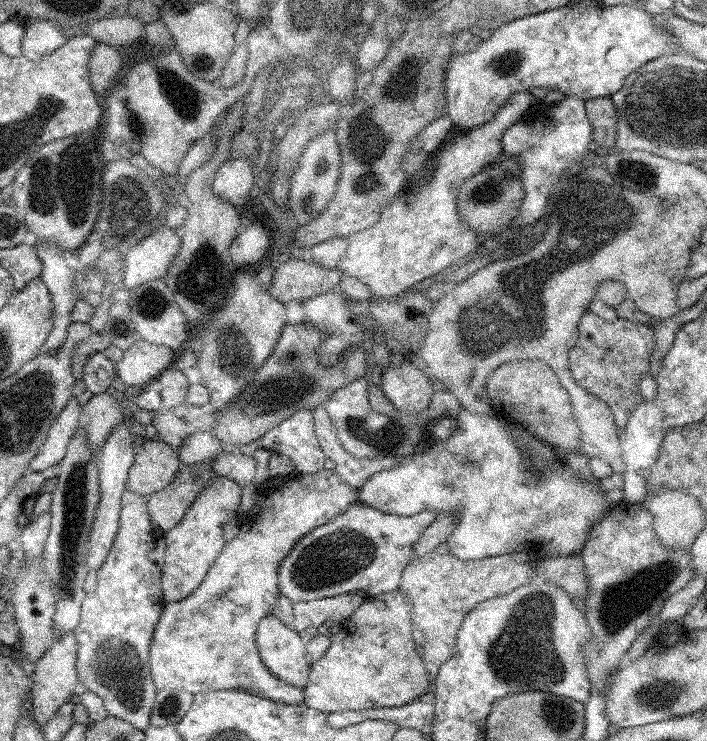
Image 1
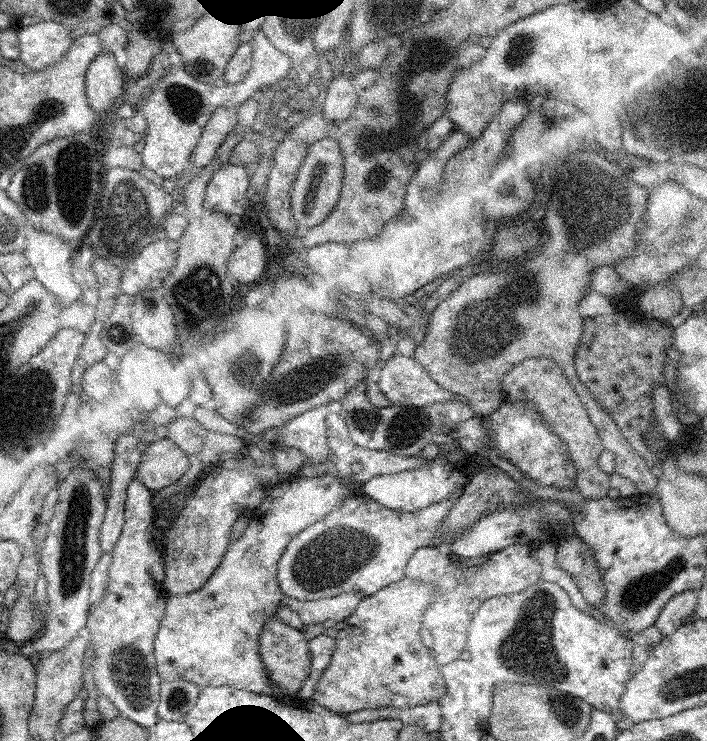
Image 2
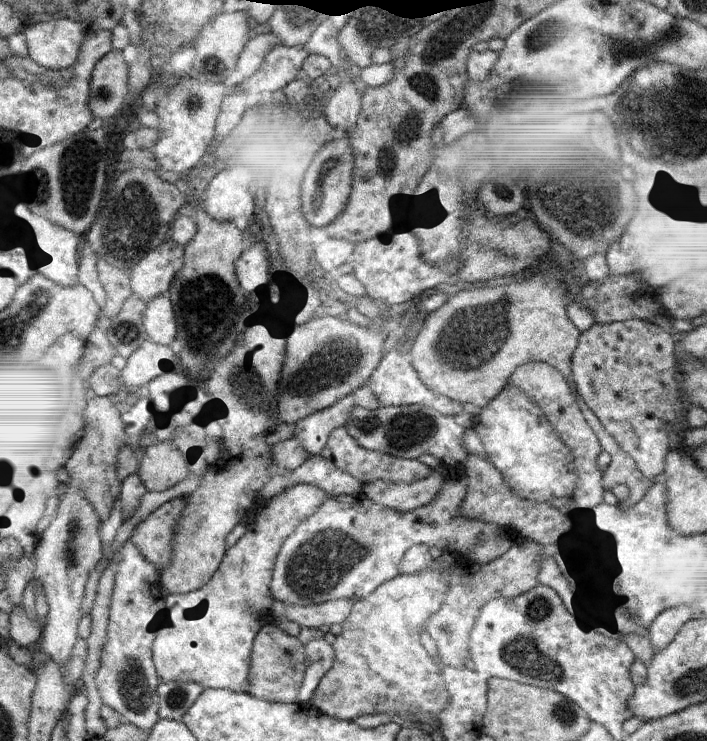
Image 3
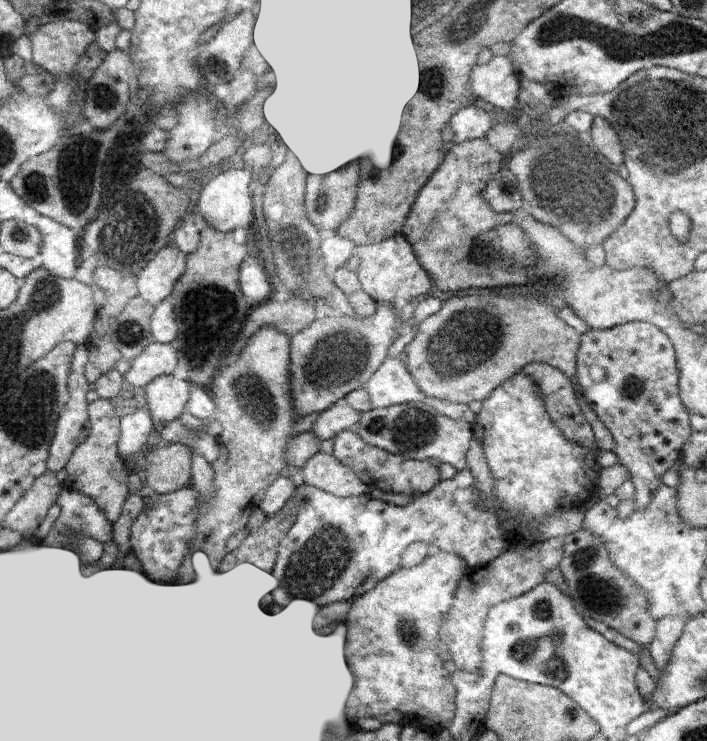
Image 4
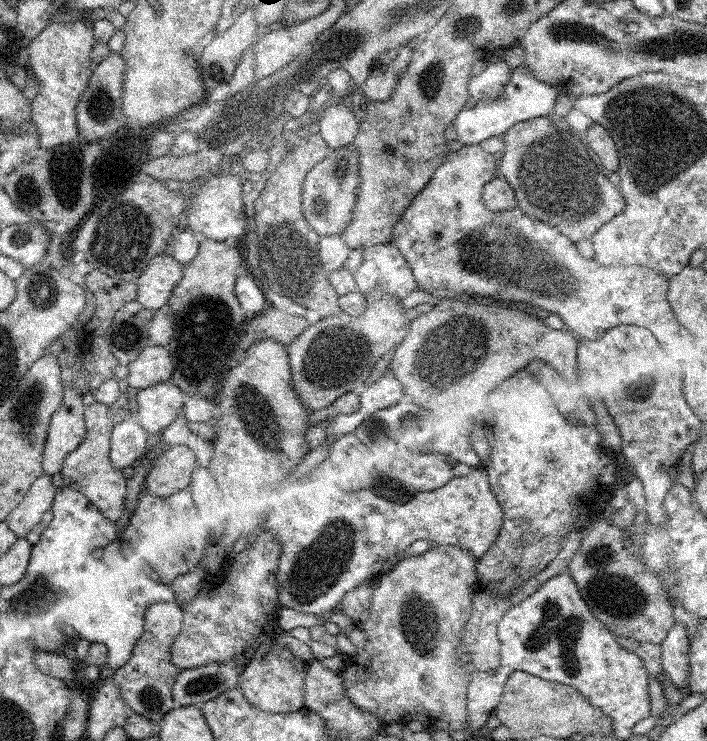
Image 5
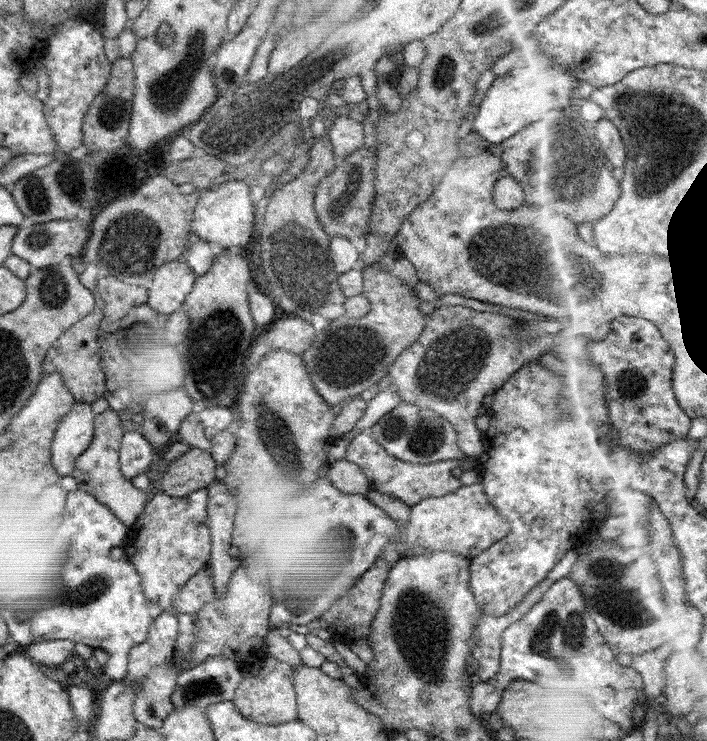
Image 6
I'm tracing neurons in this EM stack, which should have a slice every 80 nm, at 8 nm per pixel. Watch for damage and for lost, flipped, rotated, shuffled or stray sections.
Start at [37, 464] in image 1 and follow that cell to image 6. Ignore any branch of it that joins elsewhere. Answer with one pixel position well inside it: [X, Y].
[74, 433]

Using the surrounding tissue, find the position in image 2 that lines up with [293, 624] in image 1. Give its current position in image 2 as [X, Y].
[298, 621]

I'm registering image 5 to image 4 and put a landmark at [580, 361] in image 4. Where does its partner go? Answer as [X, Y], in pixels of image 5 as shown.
[574, 365]

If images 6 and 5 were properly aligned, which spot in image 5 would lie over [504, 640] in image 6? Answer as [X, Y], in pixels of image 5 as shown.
[510, 632]

